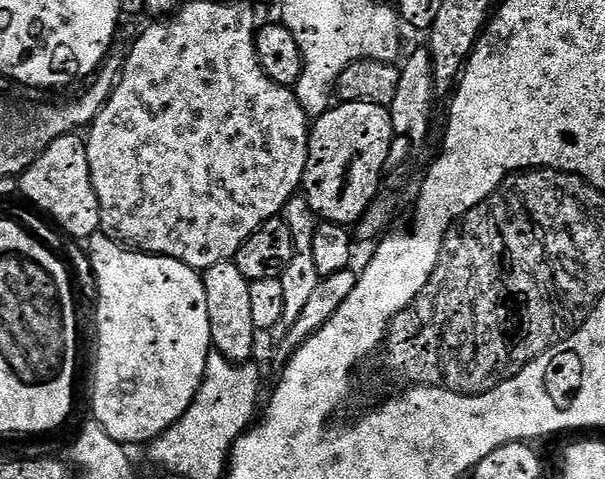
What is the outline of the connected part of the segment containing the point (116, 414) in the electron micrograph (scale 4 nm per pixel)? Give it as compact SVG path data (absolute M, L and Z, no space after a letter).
M101 231L88 238L88 245L90 269L98 276L98 354L94 357L92 417L121 445L145 446L188 411L204 379L212 346L202 273L171 257L135 251Z

